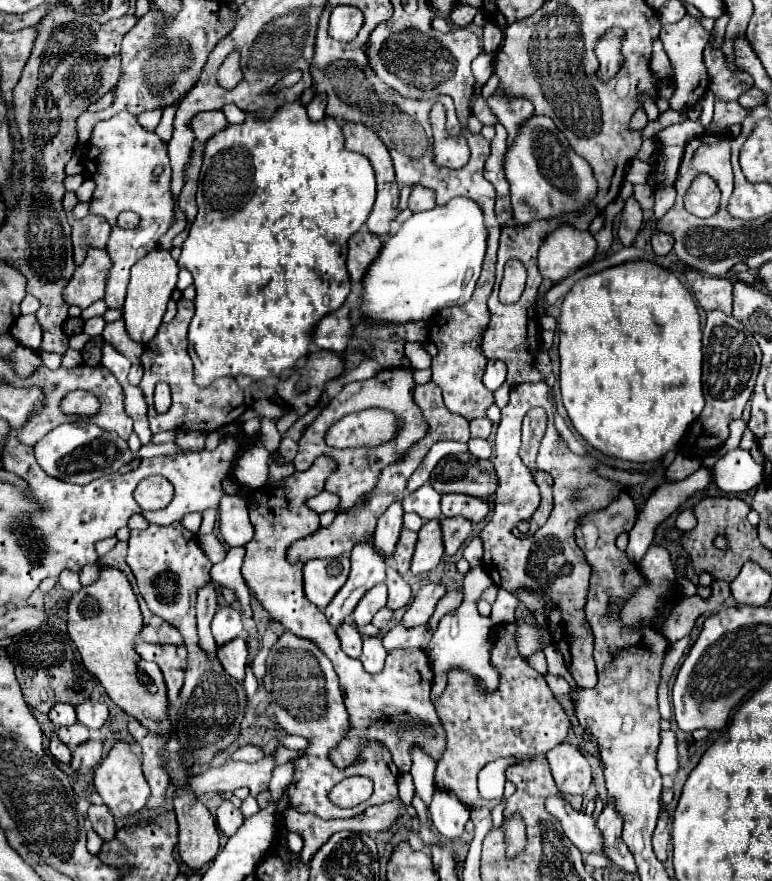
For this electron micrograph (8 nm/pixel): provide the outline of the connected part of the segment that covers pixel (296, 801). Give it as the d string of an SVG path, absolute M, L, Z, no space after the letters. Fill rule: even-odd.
M283 633L269 651L263 687L271 697L271 707L275 713L277 727L287 731L289 735L301 735L309 739L309 747L303 751L299 759L293 761L295 777L285 789L291 809L299 813L315 813L321 819L347 819L361 815L371 805L381 805L397 797L395 765L391 761L389 751L377 743L367 745L367 761L361 761L347 769L337 769L331 765L329 751L343 739L349 727L349 719L347 719L347 709L343 705L337 673L331 661L315 643L295 637L293 633ZM353 775L371 777L375 781L375 791L367 799L367 803L361 803L359 807L353 809L339 809L327 799L327 793L331 791L333 785Z

